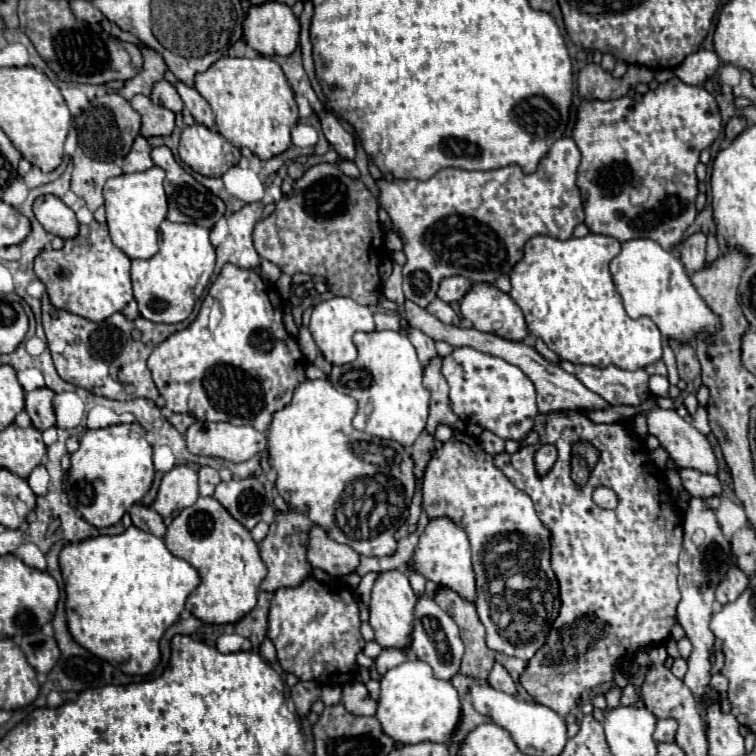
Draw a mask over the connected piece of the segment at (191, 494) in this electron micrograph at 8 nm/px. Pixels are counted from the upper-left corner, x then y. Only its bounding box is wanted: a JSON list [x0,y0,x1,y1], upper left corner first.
[153,465,197,517]

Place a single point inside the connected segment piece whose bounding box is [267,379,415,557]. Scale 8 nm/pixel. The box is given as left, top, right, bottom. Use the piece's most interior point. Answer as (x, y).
(315, 450)

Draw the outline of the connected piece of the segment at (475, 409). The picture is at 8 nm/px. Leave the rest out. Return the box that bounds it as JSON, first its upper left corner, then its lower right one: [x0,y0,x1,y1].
[441,347,539,441]

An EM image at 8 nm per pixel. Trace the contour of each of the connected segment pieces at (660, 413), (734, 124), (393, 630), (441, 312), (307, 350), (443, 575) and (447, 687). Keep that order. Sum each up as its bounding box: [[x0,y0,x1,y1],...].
[[643,409,717,475],[725,117,747,141],[369,571,417,649],[427,299,463,327],[298,325,318,363],[411,519,475,601],[377,659,461,745]]

